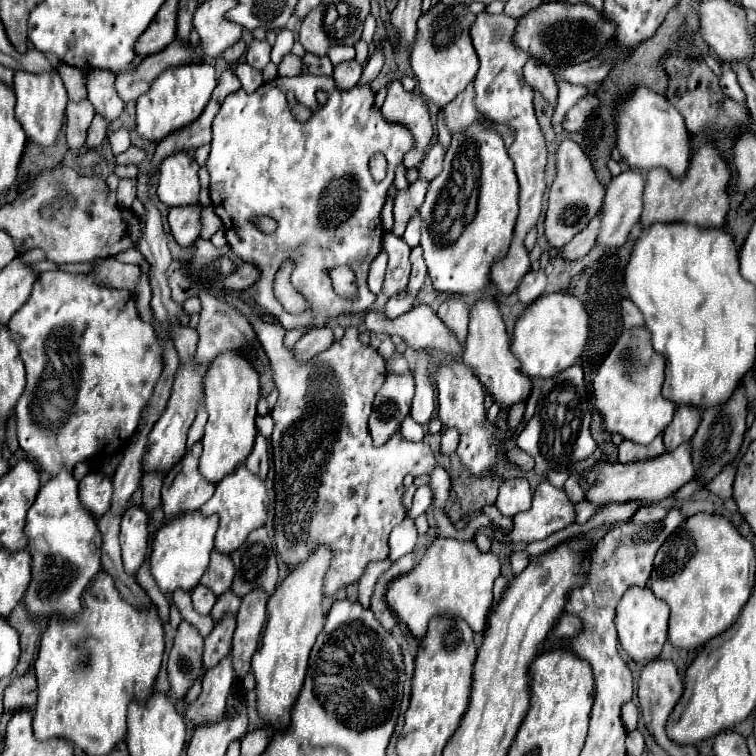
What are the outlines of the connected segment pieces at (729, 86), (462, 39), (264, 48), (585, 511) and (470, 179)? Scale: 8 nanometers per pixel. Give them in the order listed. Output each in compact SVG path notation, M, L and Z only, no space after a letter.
M720 61L720 65L722 65L722 79L720 79L720 87L722 87L722 91L730 97L730 99L734 99L736 103L744 103L746 101L746 97L744 97L744 91L740 89L740 85L738 85L738 79L736 79L736 73L724 63L724 61Z
M442 1L432 5L430 11L418 19L416 41L410 51L410 67L422 95L438 107L448 105L478 71L478 57L474 55L474 47L470 43L470 27L474 19L476 15L470 13L468 5L444 5Z
M252 41L248 45L248 53L246 53L246 63L256 67L256 69L264 69L270 63L270 45L268 41Z
M580 501L580 503L576 503L576 507L578 507L578 511L576 511L576 523L580 523L580 525L588 523L594 517L594 513L600 509L600 505L594 505L590 501Z
M478 119L468 127L452 133L452 143L444 157L442 173L432 179L430 191L420 205L422 217L422 249L424 261L432 285L440 293L474 293L478 295L490 283L490 267L502 253L506 253L512 229L518 215L518 179L514 175L514 163L506 153L502 137L496 129L486 127Z

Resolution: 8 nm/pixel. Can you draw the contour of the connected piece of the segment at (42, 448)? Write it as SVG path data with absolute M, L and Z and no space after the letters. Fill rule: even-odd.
M48 271L48 273L42 273L38 277L38 281L34 283L34 289L32 289L32 295L30 299L24 303L24 307L20 307L12 319L8 321L8 329L16 335L20 335L20 357L26 365L26 389L24 393L20 395L18 403L16 403L16 423L18 423L18 443L20 447L36 459L36 463L46 469L50 475L56 475L58 469L62 465L66 465L68 469L72 469L78 461L86 461L88 457L92 457L94 453L102 451L110 439L118 437L118 441L126 443L136 427L138 427L138 421L140 421L140 413L144 409L144 405L148 403L148 399L152 397L152 391L154 391L154 385L160 377L160 371L162 371L162 355L158 351L158 341L156 341L156 333L154 333L154 327L150 323L144 323L136 311L136 305L134 305L134 297L130 291L124 291L124 289L110 289L110 287L104 287L104 285L98 285L94 275L74 275L74 273L64 273L64 271Z

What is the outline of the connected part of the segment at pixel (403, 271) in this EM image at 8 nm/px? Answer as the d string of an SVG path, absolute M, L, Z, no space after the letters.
M386 233L382 241L382 249L388 253L388 269L382 285L382 293L386 299L390 299L394 293L406 289L408 275L410 275L410 247L402 237L396 237L394 233Z

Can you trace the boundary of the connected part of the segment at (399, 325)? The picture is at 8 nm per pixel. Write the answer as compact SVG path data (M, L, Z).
M418 305L418 307L410 309L406 315L400 315L398 319L388 319L386 315L380 315L380 313L368 313L364 317L364 325L372 333L386 333L390 337L398 335L398 337L402 337L404 343L408 343L416 351L440 351L440 353L446 353L450 357L458 357L464 351L464 347L458 343L456 335L426 305Z

